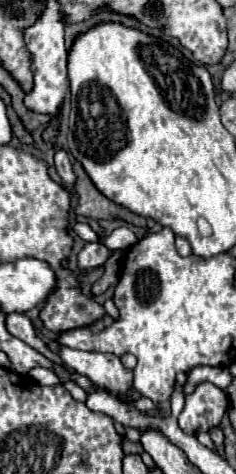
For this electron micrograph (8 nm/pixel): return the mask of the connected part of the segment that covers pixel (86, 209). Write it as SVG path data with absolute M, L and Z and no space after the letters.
M76 161L74 163L74 173L76 173L76 197L78 197L78 205L76 205L76 215L82 217L92 217L92 219L122 219L126 223L138 225L138 227L146 227L146 219L142 215L136 215L132 211L128 211L122 205L112 203L110 199L106 199L90 181L90 177L86 175L84 167Z

